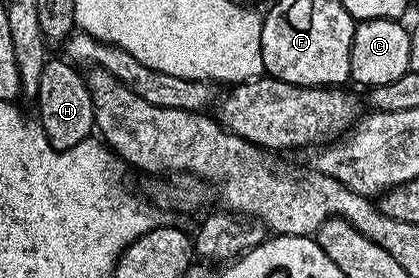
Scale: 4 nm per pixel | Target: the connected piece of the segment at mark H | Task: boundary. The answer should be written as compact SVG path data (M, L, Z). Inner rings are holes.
M63 57L54 58L45 61L42 68L42 80L38 84L34 105L40 109L38 121L53 148L69 150L74 148L74 144L82 144L82 140L93 137L96 124L94 104L85 75Z

